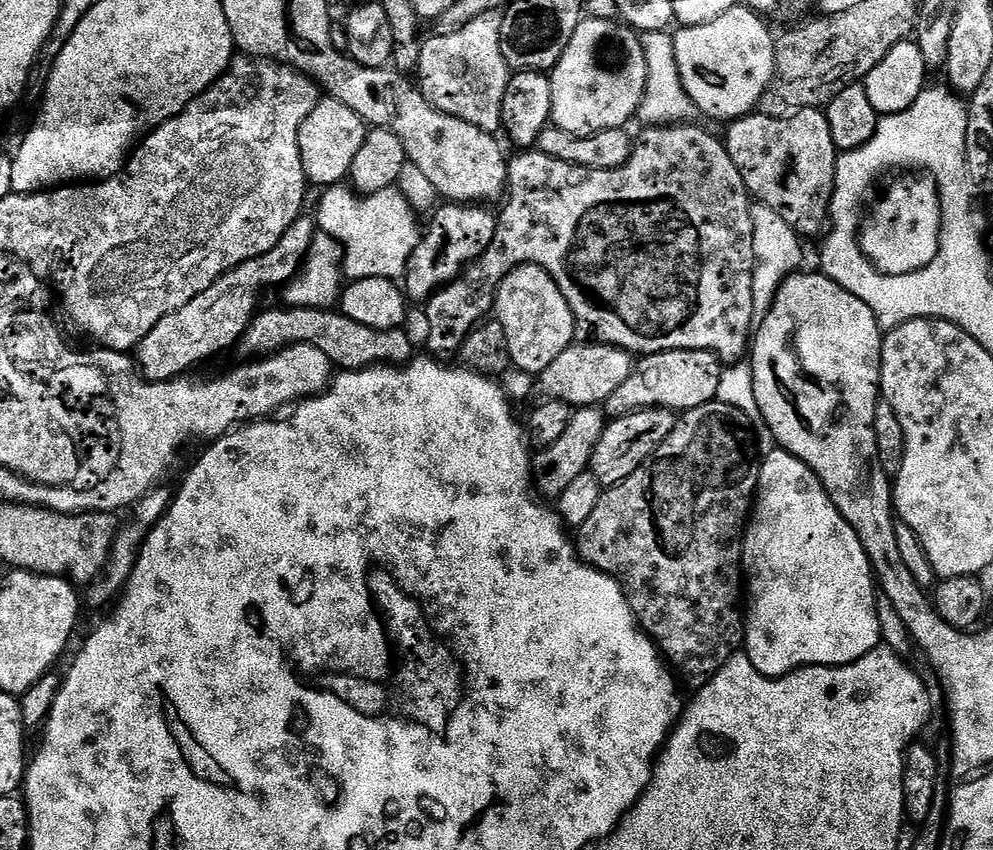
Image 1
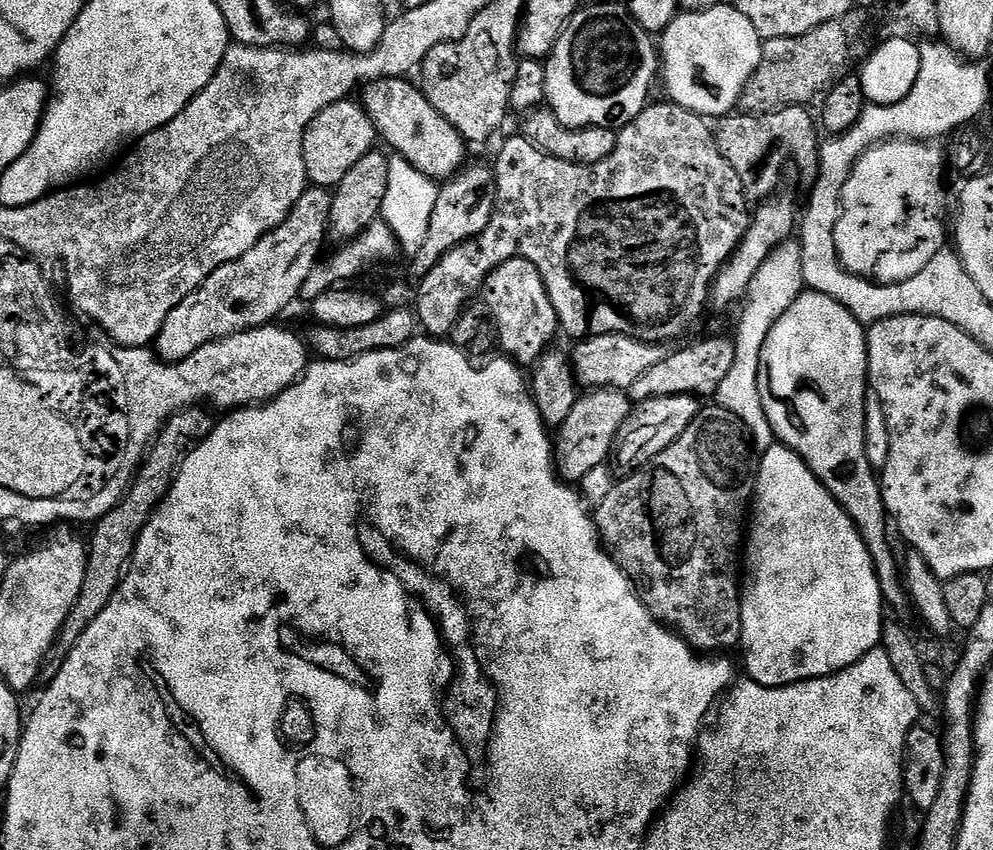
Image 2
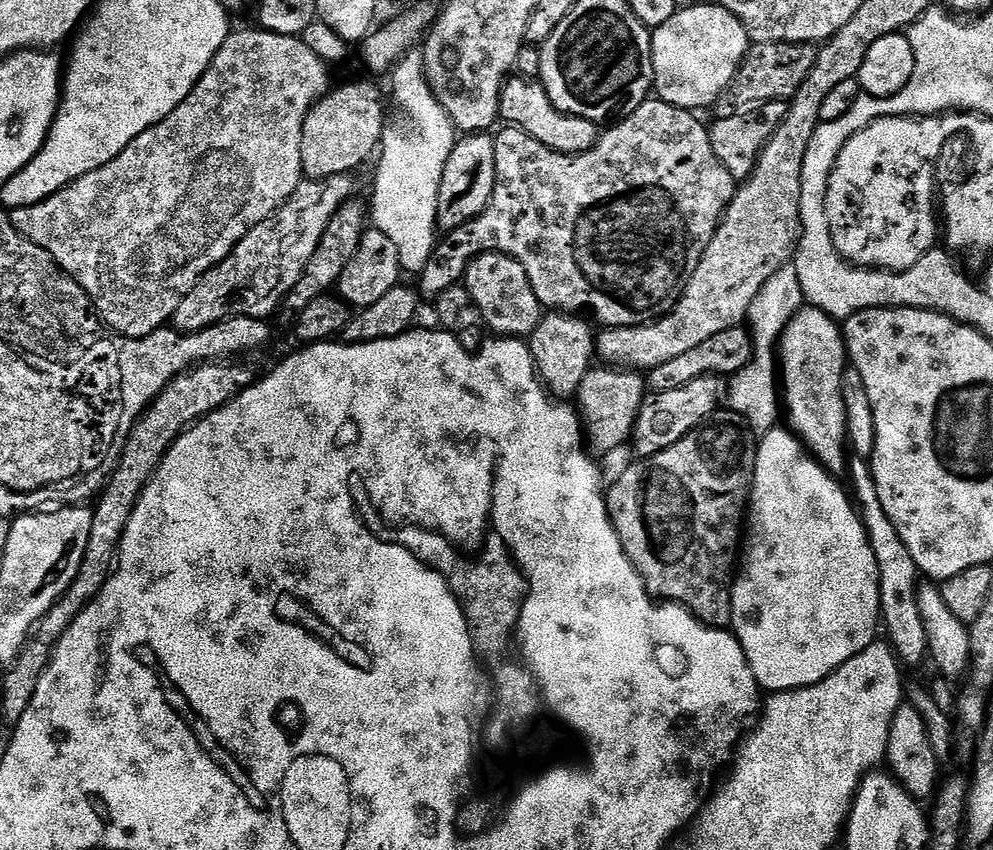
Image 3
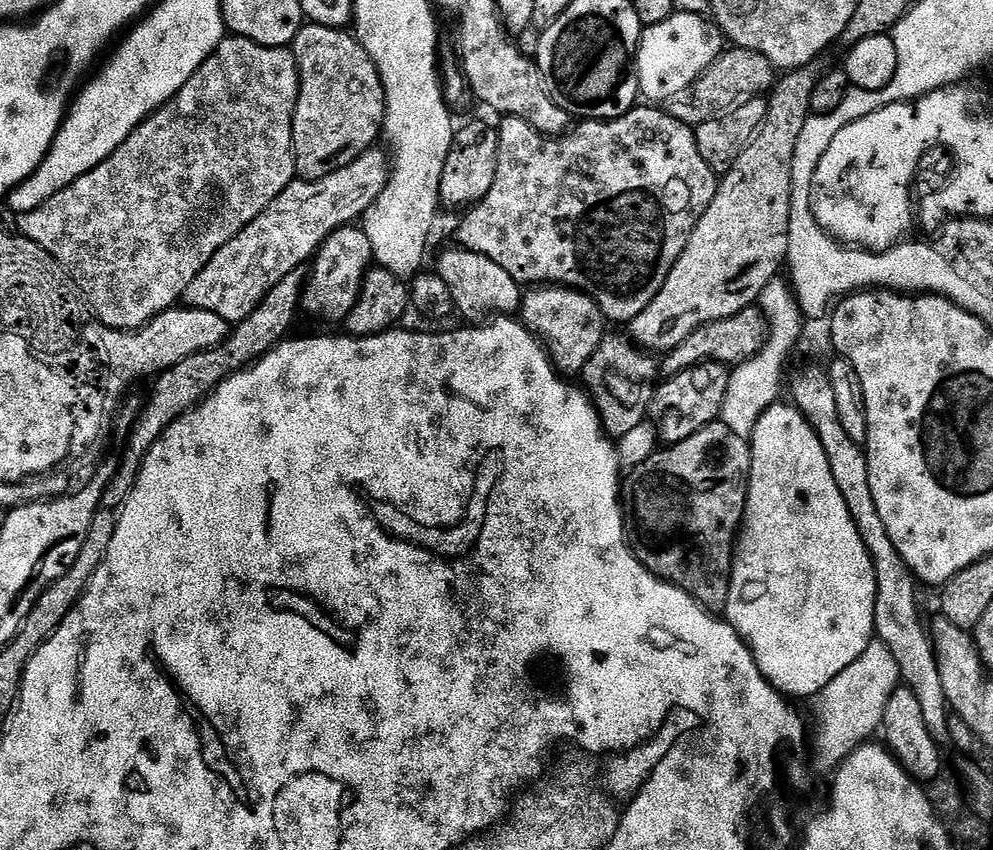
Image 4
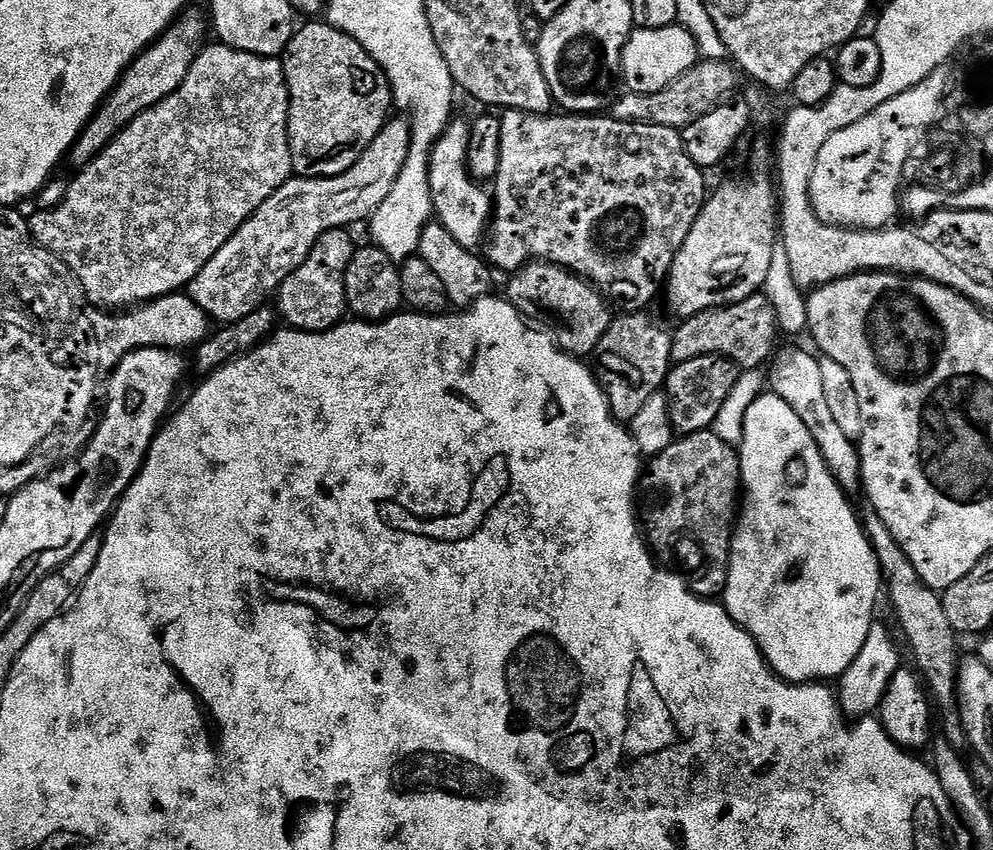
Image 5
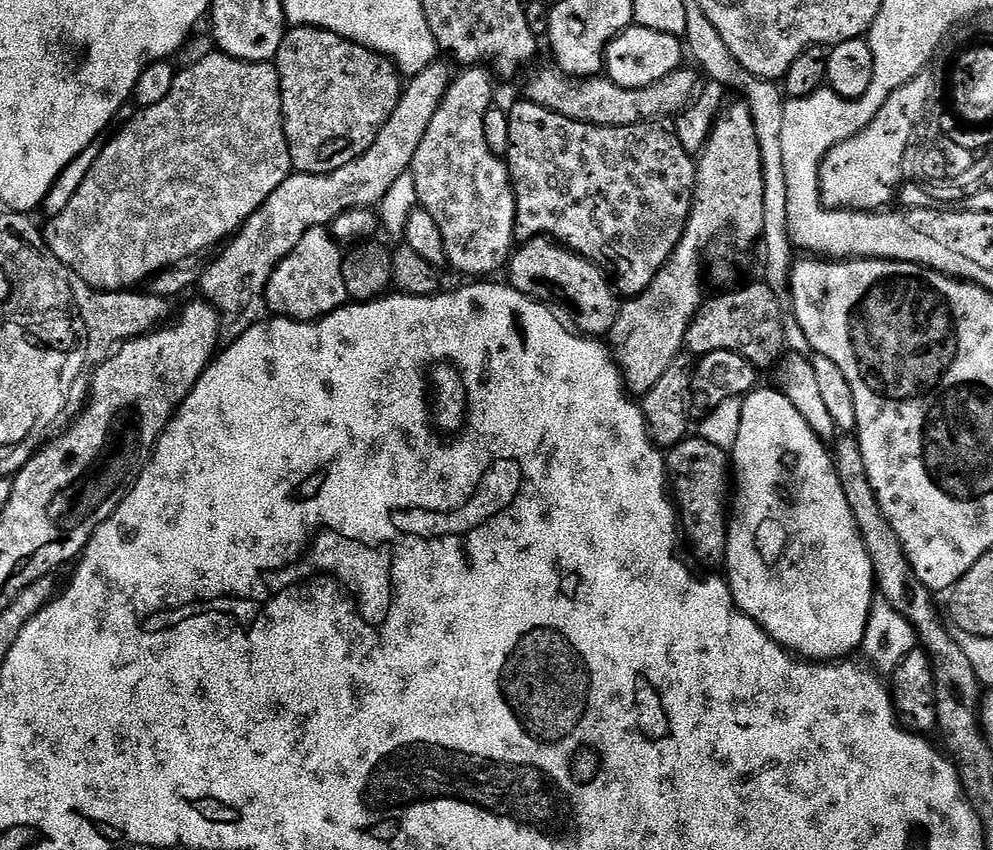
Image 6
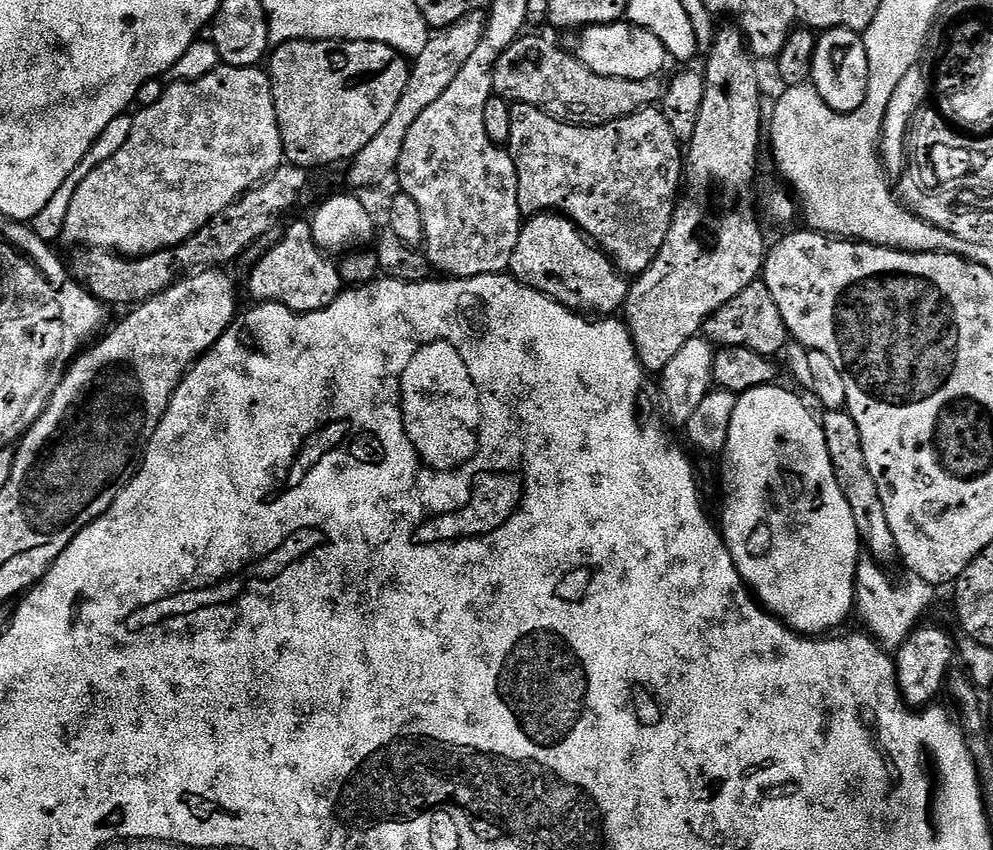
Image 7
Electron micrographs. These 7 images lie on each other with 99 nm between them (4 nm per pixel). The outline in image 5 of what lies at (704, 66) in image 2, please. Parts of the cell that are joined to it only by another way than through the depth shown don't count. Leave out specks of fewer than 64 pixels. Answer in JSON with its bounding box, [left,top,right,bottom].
[622,23,700,94]

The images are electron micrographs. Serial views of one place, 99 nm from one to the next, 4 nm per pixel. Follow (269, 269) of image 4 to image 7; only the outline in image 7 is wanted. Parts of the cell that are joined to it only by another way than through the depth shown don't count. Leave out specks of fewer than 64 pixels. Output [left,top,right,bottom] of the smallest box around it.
[348,14,485,188]

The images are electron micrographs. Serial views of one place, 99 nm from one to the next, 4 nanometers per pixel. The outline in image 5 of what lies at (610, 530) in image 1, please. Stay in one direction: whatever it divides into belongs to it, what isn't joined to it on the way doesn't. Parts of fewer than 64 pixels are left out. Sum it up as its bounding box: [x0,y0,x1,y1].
[638,430,742,598]

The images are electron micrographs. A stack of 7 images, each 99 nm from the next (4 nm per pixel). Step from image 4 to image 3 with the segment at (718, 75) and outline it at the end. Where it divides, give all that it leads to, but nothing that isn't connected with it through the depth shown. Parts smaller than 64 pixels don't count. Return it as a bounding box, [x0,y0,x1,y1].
[714,43,817,118]

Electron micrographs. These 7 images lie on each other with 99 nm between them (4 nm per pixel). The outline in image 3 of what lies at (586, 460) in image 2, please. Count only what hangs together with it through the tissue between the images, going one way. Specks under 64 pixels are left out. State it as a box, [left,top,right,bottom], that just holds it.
[575,366,646,454]

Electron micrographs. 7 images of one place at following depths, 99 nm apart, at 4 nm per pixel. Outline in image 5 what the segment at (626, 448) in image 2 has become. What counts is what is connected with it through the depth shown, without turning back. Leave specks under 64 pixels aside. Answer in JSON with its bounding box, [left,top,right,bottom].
[666,356,741,436]

